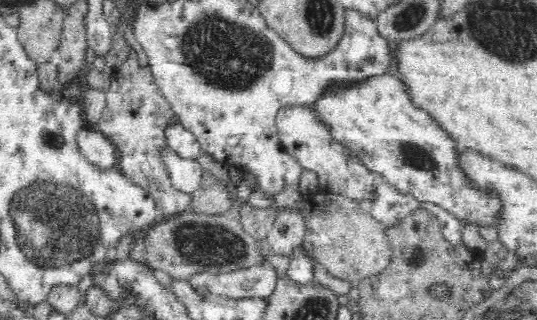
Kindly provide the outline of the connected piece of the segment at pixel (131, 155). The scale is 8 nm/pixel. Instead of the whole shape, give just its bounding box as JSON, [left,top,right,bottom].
[93,50,192,217]

